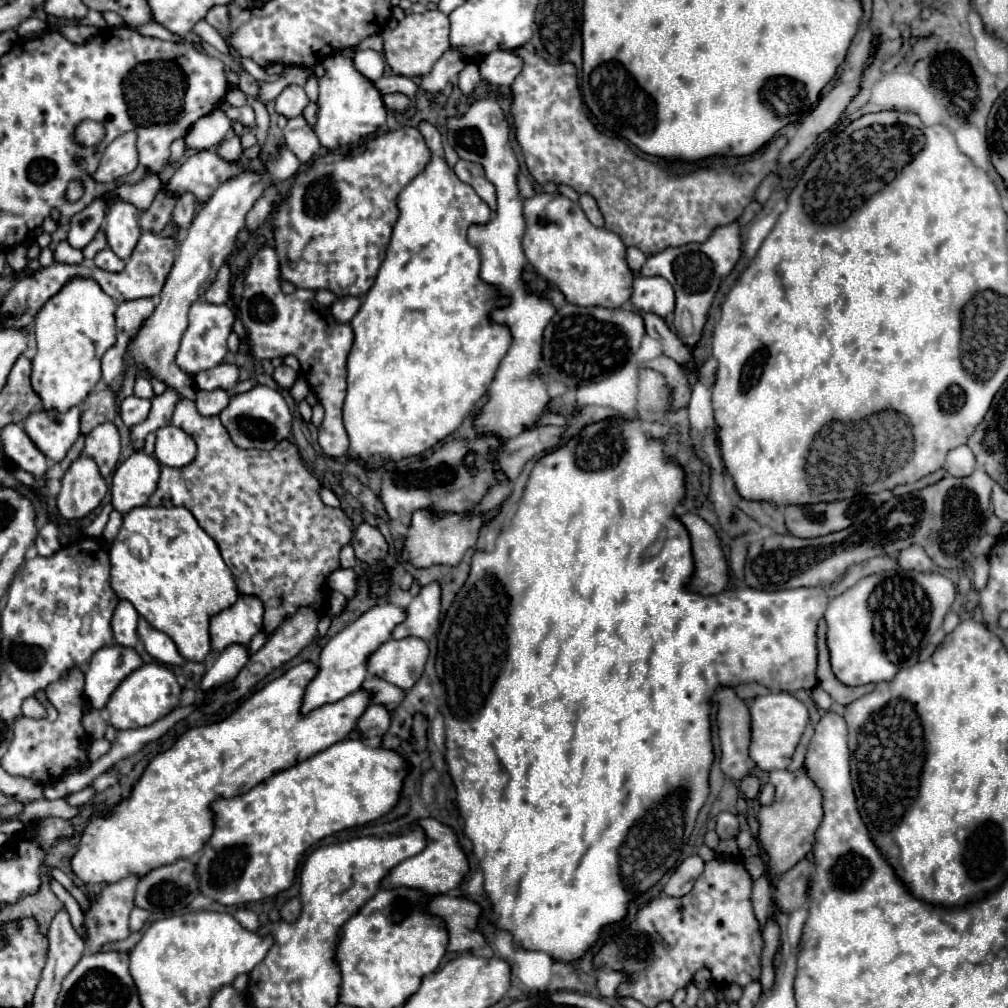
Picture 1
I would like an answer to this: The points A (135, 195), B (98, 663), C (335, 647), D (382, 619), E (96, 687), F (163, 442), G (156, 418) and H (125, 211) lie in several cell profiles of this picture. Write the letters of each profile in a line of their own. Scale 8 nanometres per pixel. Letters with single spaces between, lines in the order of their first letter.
A
B E
C D
F
G
H

